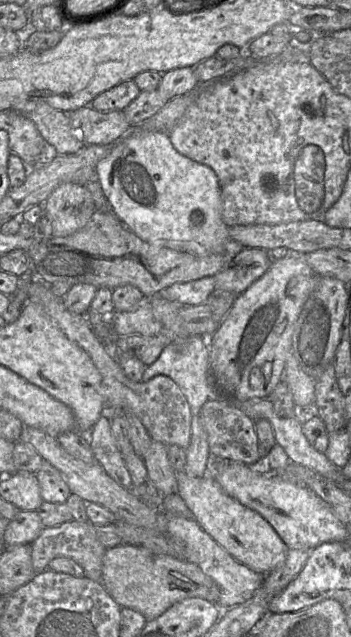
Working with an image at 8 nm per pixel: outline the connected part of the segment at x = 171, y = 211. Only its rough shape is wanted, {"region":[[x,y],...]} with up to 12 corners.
{"region":[[167,133],[118,139],[96,174],[139,238],[235,253],[216,173]]}

